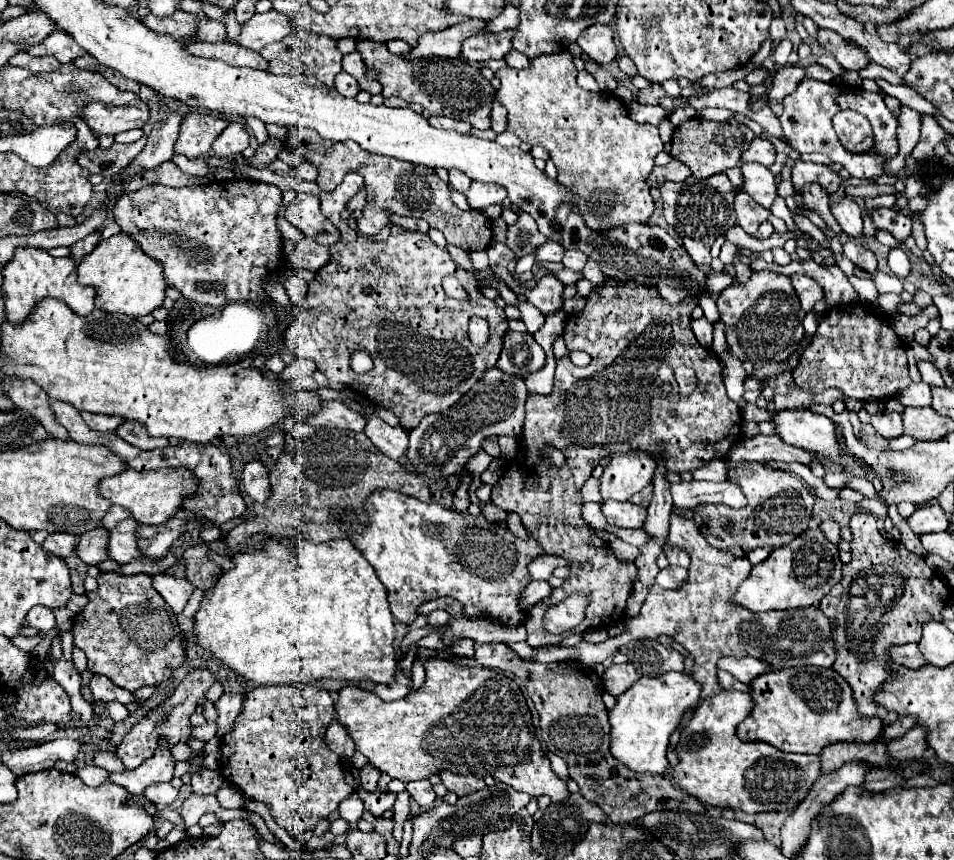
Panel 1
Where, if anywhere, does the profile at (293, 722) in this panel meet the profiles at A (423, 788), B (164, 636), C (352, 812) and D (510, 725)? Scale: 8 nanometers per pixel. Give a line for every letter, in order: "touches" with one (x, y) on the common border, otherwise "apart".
A: apart
B: apart
C: touches (342, 801)
D: touches (334, 706)

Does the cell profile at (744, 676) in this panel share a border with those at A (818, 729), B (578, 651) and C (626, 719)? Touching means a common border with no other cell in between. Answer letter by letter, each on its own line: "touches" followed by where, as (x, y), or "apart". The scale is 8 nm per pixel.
A: touches (759, 675)
B: touches (743, 657)
C: apart

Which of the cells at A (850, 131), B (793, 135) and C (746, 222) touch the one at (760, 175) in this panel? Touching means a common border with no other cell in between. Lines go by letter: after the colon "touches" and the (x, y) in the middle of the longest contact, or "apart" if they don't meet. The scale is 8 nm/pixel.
A: apart
B: apart
C: touches (755, 200)

